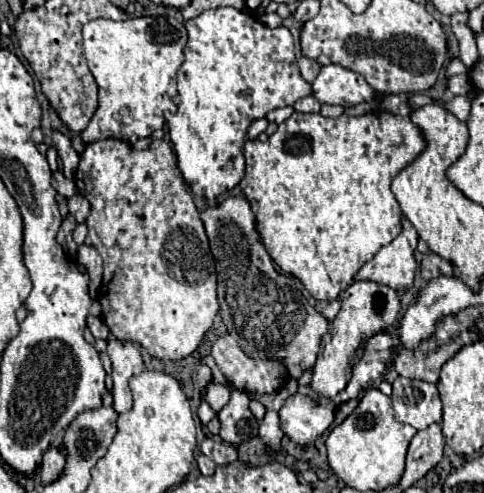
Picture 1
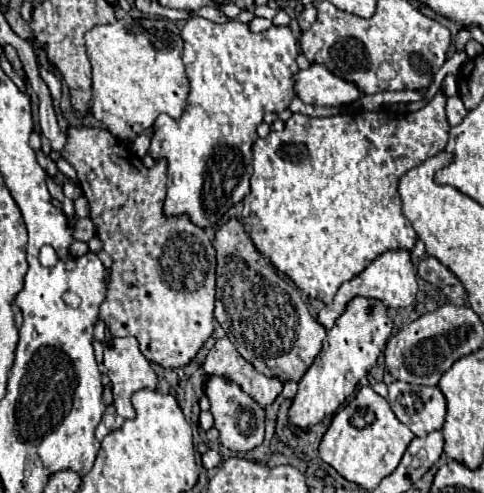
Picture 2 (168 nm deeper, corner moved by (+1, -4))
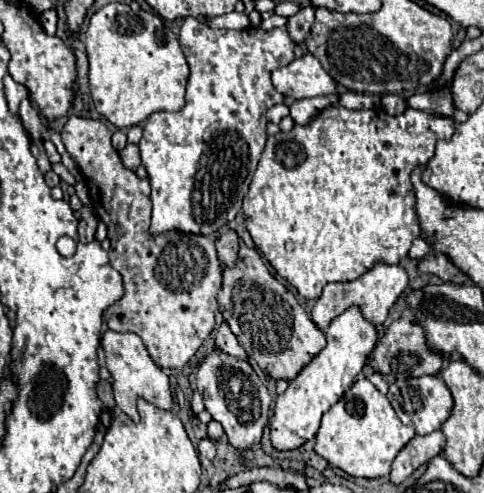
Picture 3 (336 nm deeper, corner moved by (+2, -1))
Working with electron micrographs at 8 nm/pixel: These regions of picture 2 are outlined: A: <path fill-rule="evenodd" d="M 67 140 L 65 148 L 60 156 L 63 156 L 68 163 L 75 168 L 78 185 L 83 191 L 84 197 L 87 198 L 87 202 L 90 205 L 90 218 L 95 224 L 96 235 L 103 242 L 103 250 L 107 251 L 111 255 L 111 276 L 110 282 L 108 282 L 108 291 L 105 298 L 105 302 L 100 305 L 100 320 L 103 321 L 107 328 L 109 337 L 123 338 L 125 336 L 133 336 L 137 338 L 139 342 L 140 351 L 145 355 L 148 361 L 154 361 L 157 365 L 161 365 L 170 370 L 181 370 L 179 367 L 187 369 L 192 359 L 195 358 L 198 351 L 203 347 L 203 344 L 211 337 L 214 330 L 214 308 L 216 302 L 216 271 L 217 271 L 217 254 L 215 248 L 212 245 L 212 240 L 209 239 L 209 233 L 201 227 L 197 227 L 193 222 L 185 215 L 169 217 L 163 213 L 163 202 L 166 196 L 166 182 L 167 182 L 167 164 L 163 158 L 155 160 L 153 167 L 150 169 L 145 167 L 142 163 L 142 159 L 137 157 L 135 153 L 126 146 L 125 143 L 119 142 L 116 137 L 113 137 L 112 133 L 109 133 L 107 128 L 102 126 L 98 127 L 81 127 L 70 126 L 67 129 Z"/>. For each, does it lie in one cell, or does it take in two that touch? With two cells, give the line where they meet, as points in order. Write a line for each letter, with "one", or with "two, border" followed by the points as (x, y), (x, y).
A: one

